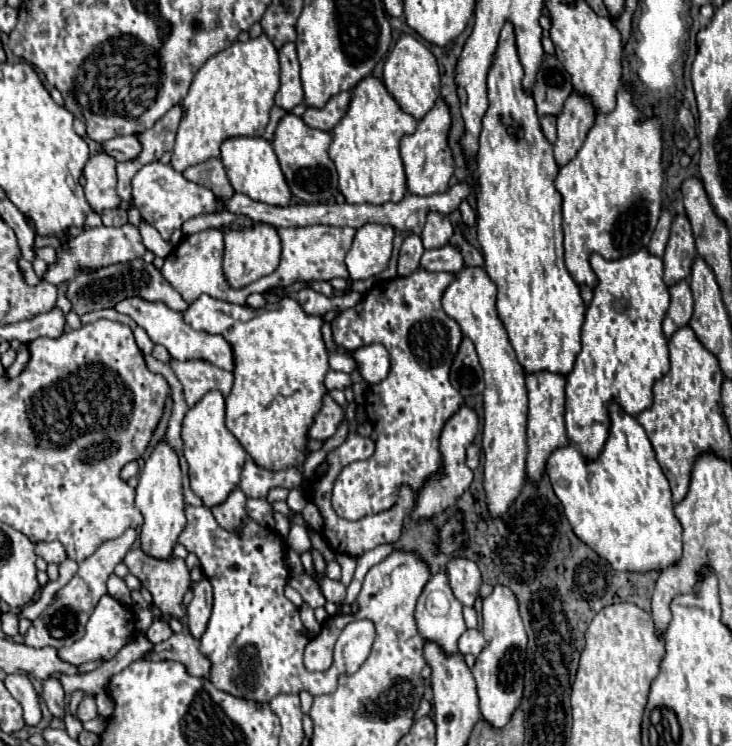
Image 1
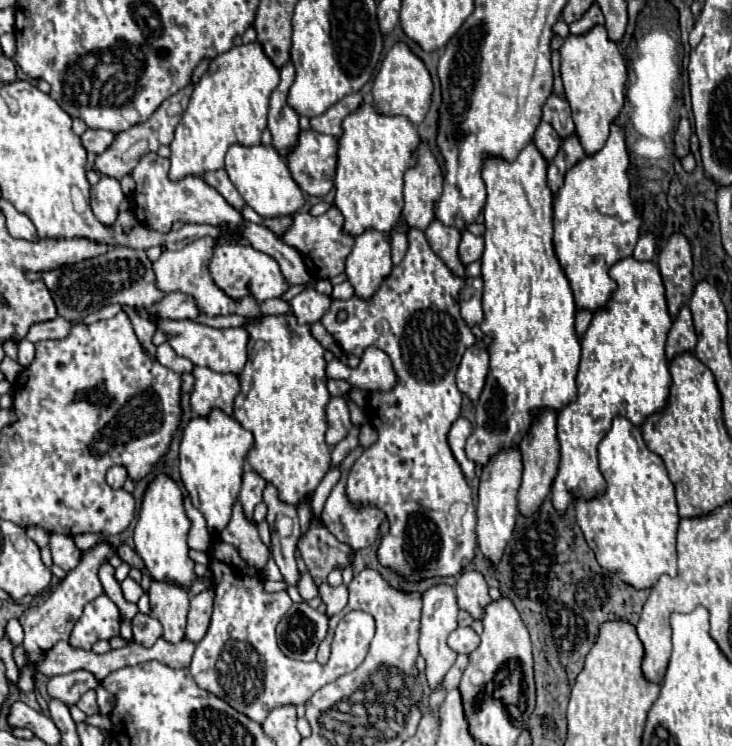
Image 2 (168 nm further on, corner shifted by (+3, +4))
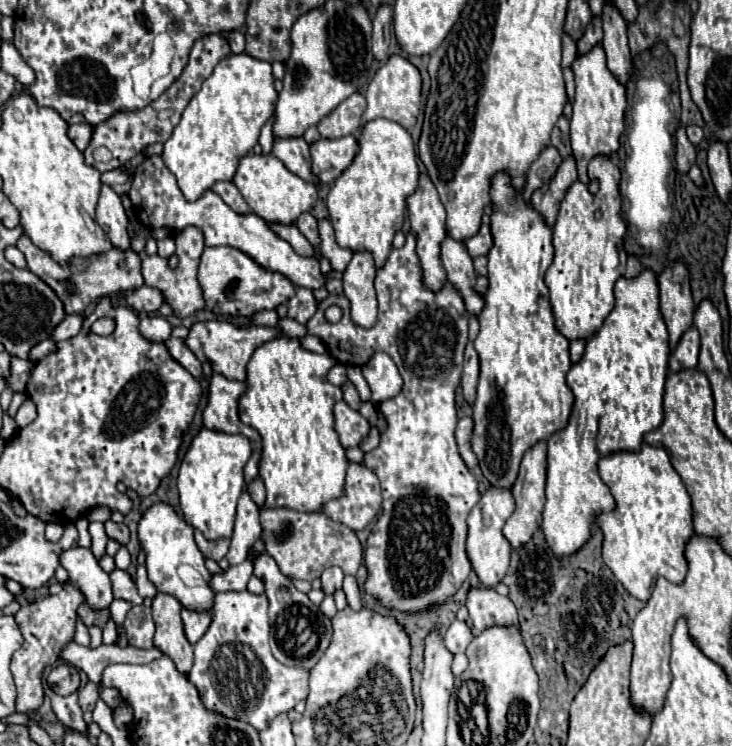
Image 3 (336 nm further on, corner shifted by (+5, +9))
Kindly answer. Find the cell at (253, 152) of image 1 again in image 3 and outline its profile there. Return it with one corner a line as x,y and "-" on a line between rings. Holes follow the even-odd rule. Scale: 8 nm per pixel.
247,154
239,158
237,172
233,176
233,184
239,188
241,196
247,200
249,208
263,220
291,224
297,220
301,212
313,208
317,200
317,186
311,182
303,182
297,174
289,172
287,166
275,158
273,154

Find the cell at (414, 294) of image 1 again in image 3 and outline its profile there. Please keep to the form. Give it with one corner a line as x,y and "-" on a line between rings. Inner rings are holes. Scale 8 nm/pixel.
413,232
407,234
407,242
405,242
403,248
399,248
399,250
393,248
393,250
391,250
387,262
385,262
385,264
379,268
379,272
377,272
375,286
377,286
377,300
379,300
379,318
377,318
375,326
371,326
371,328
361,328
361,326
357,326
357,324
351,320
351,314
349,314
349,300
347,300
345,296
335,296
335,294
331,294
331,296
327,296
323,302
319,302
317,314
307,322
307,328
309,328
309,334
313,334
313,336
317,336
317,338
321,338
321,340
325,342
329,354
331,354
339,364
363,366
375,352
387,352
387,354
395,360
395,364
397,364
397,368
399,368
399,374
401,374
401,378
403,378
403,390
401,390
397,396
393,396
393,398
389,398
389,400
377,404
377,406
379,406
379,412
383,414
383,418
385,418
385,422
387,422
387,428
385,428
385,432
381,434
379,446
377,446
375,450
367,452
365,458
363,458
363,466
369,468
369,470
373,470
373,472
377,474
377,478
379,478
379,482
381,482
381,492
383,492
383,512
381,512
381,518
375,522
375,526
373,526
373,530
371,530
371,534
369,534
369,538
367,538
365,566
367,566
367,570
369,570
371,576
369,576
367,582
365,582
365,590
367,590
369,594
373,594
375,598
379,598
379,602
381,602
383,606
397,608
397,610
419,612
419,610
425,610
429,604
433,604
433,602
443,602
443,600
447,600
451,594
455,594
455,590
465,582
465,578
467,578
469,572
471,572
471,562
469,562
467,552
465,552
465,538
467,538
467,524
465,524
465,520
467,520
471,508
473,508
473,506
477,504
477,500
479,500
479,490
477,490
477,480
475,480
473,474
467,470
465,462
461,460
461,456
459,456
459,452
457,452
457,444
455,444
455,436
453,436
455,426
457,426
455,390
457,390
459,380
461,380
463,350
465,350
465,344
467,344
467,320
469,320
469,316
465,316
465,314
467,314
467,308
465,308
465,304
463,304
463,298
461,298
459,290
457,290
451,282
445,282
445,284
441,286
441,290
429,290
429,288
425,286
421,262
419,262
417,252
415,252
415,234
413,234
-
331,304
339,304
339,306
343,308
343,318
341,318
335,326
329,326
329,322
327,322
325,316
323,316
325,308
331,306

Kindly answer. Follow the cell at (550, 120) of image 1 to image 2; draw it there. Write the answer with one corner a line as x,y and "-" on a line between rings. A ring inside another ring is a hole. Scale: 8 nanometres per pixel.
549,123
539,125
539,129
535,133
535,147
545,157
547,163
551,163
551,159
557,155
559,147
561,147
561,139
559,139
559,135
553,131
553,127

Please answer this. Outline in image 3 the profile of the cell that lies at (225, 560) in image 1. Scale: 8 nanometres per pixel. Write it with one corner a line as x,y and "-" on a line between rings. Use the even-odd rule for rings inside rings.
247,590
217,594
211,626
203,638
193,644
195,660
189,672
189,680
197,686
209,710
249,722
257,730
267,728
277,714
291,710
297,702
305,700
309,692
309,670
285,666
273,658
267,608
269,600
265,594
257,596

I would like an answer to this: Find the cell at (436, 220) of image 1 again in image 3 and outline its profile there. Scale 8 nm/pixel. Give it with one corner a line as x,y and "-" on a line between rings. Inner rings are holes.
447,236
441,242
441,262
447,272
447,280
461,292
467,310
471,314
479,314
483,308
483,298
473,292
477,274
473,270
473,262
465,250
465,244

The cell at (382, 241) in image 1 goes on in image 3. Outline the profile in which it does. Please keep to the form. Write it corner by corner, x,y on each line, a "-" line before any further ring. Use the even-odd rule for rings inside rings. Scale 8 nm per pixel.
367,250
353,252
353,258
343,272
345,296
351,302
351,320
363,328
369,328
377,320
377,298
375,298
375,260

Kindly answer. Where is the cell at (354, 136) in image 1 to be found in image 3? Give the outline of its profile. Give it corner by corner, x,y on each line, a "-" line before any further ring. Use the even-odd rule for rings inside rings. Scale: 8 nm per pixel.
371,120
363,124
357,142
359,150
353,162
329,190
327,208
337,244
351,250
369,250
379,268
389,256
395,232
403,226
405,198
417,188
417,152
411,134
393,120

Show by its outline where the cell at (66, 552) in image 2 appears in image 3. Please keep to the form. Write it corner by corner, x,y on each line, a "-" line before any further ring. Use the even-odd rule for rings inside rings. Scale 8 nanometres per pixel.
69,548
59,554
61,566
69,572
69,580
73,580
87,598
91,608
107,608
113,600
109,574
101,570
89,548

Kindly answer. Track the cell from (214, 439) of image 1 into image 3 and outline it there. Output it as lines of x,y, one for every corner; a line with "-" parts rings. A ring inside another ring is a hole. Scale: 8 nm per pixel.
203,426
193,436
179,466
177,488
185,522
201,530
207,540
233,534
237,498
245,486
243,466
251,458
251,454
253,454
251,440
243,434
231,436
221,430
209,430

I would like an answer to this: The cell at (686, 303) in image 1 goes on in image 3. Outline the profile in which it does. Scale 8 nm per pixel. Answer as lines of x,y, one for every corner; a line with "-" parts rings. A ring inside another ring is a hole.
691,326
683,336
677,348
669,356
669,372
677,372
683,368
695,368
699,356
699,332

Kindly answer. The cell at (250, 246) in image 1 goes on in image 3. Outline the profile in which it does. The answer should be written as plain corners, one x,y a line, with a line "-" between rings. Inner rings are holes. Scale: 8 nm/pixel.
231,246
205,248
199,264
199,284
203,288
207,310
233,316
251,316
259,310
275,310
295,294
295,286
289,278
265,270
251,256

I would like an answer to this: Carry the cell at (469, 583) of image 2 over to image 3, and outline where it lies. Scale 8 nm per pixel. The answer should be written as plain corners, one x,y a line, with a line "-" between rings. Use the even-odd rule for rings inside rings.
469,588
465,606
479,632
489,626
517,624
517,608
507,596
497,594
493,588

